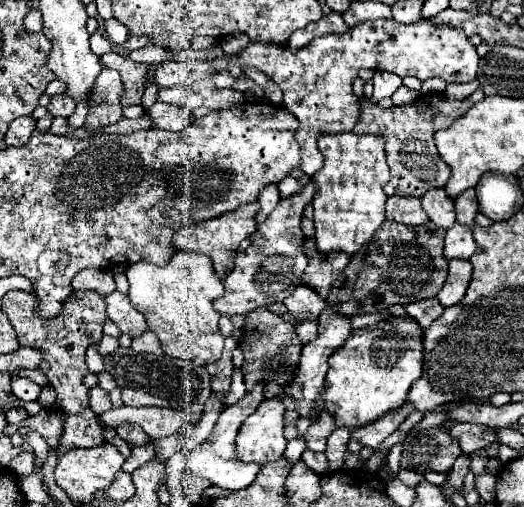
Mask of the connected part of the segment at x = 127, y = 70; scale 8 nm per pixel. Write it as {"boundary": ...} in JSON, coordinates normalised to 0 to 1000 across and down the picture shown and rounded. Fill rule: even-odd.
{"boundary":[[[202,105],[191,112],[198,132],[210,132],[210,136],[221,136],[233,152],[233,164],[237,164],[237,187],[229,195],[233,211],[244,211],[244,207],[263,207],[271,199],[271,187],[275,187],[275,160],[279,160],[279,140],[282,140],[282,128],[275,124],[260,124],[229,105]]]}

